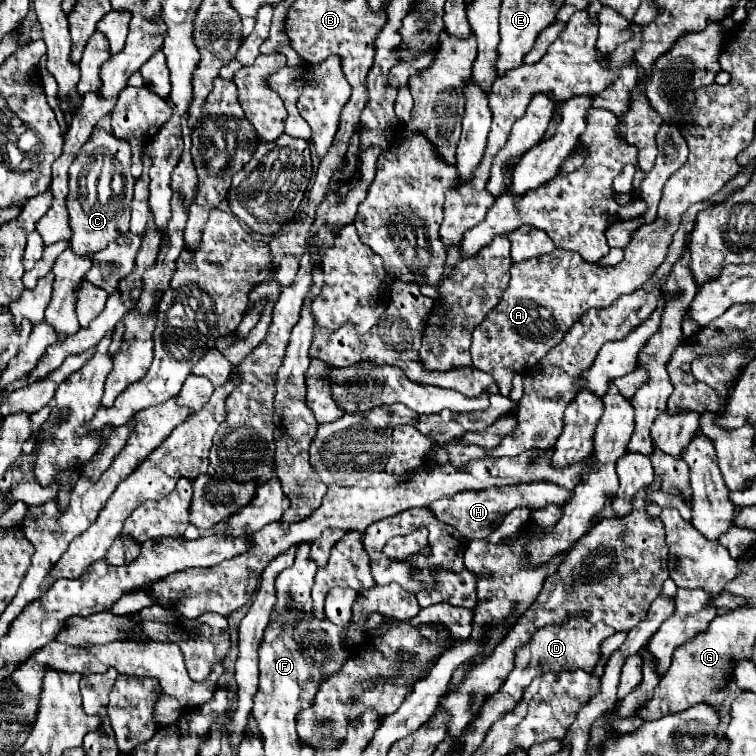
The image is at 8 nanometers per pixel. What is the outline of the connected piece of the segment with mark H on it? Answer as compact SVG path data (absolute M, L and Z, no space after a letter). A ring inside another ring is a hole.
M540 481L540 483L528 483L528 485L490 487L490 489L482 489L482 491L460 491L454 497L438 499L426 507L434 513L436 519L454 527L456 531L460 531L460 535L464 535L466 539L472 541L472 539L484 539L492 531L496 531L500 527L500 521L516 507L524 507L528 511L540 511L542 507L548 507L548 505L562 507L564 503L568 503L572 499L572 495L574 495L574 491L570 491L570 489Z

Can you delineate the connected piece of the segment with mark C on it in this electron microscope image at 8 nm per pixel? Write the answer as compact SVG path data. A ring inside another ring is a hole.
M94 131L90 141L82 147L78 157L70 165L70 193L66 207L70 213L72 229L70 249L78 257L94 255L118 235L128 233L134 183L136 179L130 173L130 145L126 145L122 139L114 139L106 131ZM106 163L108 167L112 167L112 183L100 183L100 173Z

